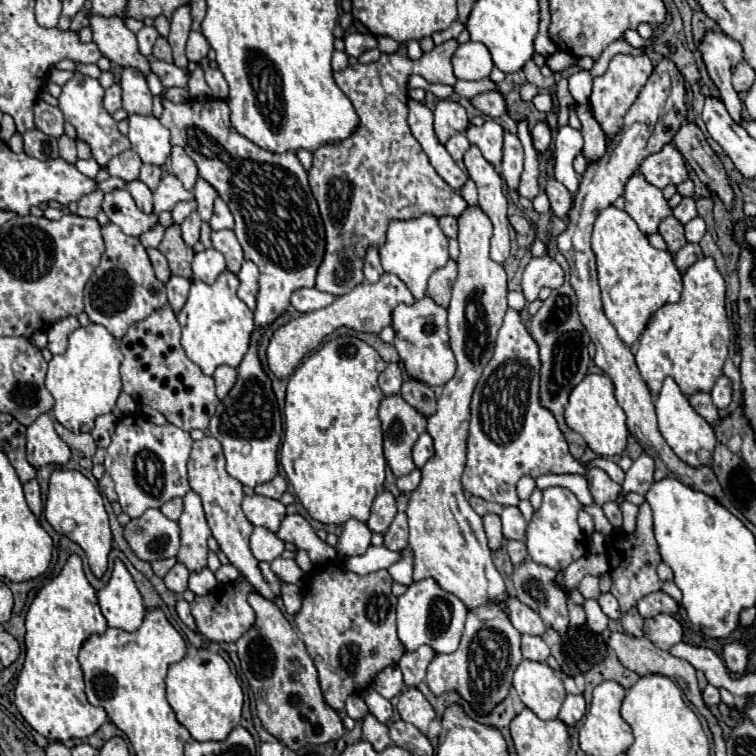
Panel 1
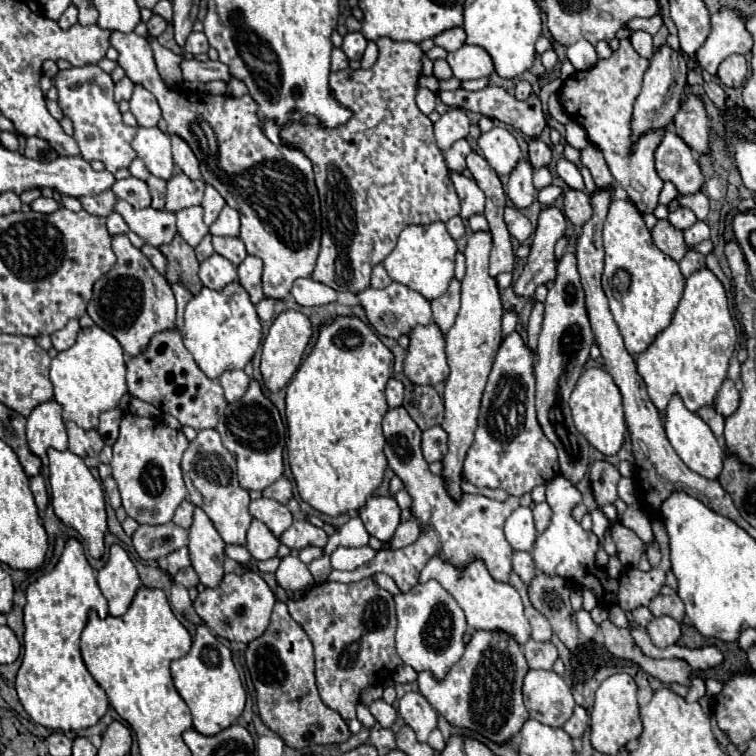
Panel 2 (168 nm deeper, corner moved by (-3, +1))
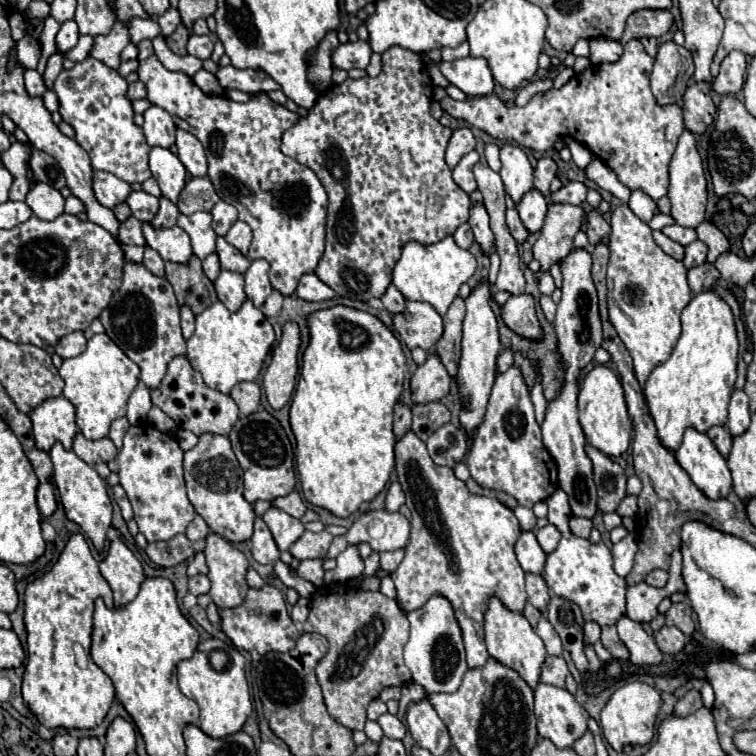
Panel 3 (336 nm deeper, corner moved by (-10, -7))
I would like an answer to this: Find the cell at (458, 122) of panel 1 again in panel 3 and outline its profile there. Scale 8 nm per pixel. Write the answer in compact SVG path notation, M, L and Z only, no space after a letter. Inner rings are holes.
M458 128L452 132L452 138L448 142L448 148L446 148L446 164L450 168L454 168L460 158L468 152L472 152L476 148L476 138L474 134L470 132L470 128Z

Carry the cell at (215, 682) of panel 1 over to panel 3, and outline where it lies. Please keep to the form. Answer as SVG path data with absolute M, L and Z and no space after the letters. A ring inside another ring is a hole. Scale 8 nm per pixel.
M218 638L202 640L194 656L178 664L178 686L184 696L192 698L200 706L200 730L208 734L210 738L222 738L242 730L246 718L252 714L250 690L244 676L244 664L246 664L246 658L230 642L222 642ZM214 650L222 650L228 656L228 662L222 670L216 670L210 664L210 652Z

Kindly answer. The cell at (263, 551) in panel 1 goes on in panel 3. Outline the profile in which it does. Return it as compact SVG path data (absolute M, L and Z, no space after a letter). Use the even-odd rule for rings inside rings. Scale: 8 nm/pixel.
M262 518L254 520L254 534L250 538L252 542L252 556L256 562L260 564L274 564L280 558L280 550L268 530L268 526L264 524Z

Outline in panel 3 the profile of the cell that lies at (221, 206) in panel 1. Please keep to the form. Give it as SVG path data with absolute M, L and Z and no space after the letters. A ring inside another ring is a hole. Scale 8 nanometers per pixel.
M236 222L230 230L228 230L228 234L224 236L226 238L226 242L230 242L234 248L238 248L244 256L248 254L248 246L250 246L250 242L252 242L252 230L250 230L250 226L246 224L246 222Z

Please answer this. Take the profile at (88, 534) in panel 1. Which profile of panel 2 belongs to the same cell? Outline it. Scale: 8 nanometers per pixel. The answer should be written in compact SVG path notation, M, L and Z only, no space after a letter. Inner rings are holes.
M49 450L49 484L51 484L51 504L55 516L69 528L77 530L85 538L91 558L99 560L105 552L105 534L107 534L107 516L105 516L105 496L101 484L93 478L89 468L73 452Z

